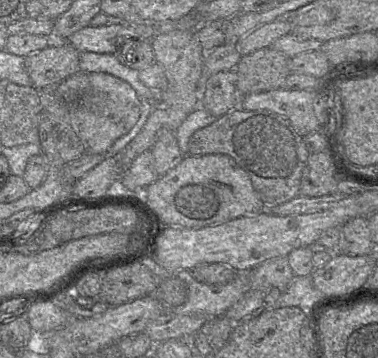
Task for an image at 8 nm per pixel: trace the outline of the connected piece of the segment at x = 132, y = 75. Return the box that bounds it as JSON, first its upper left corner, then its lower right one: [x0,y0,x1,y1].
[79,52,158,105]

